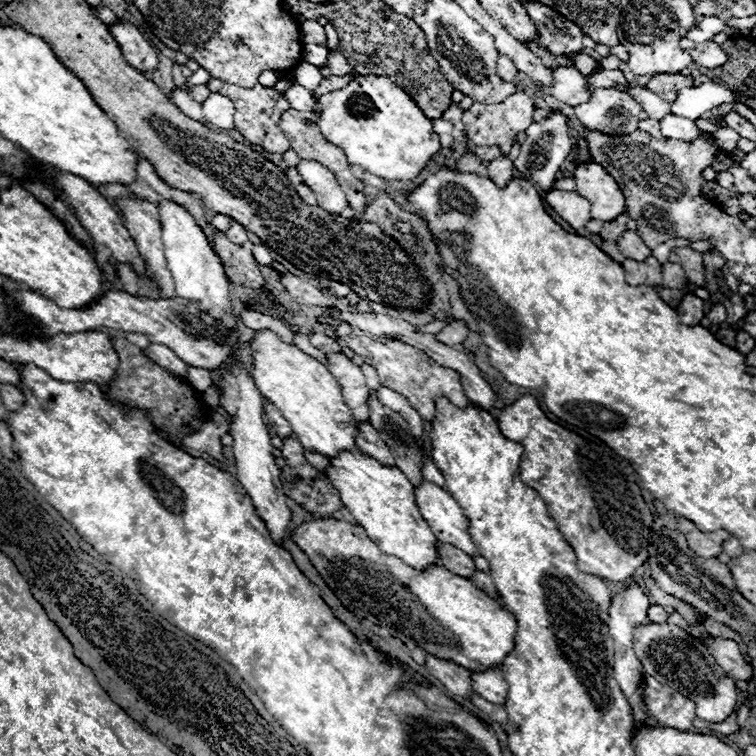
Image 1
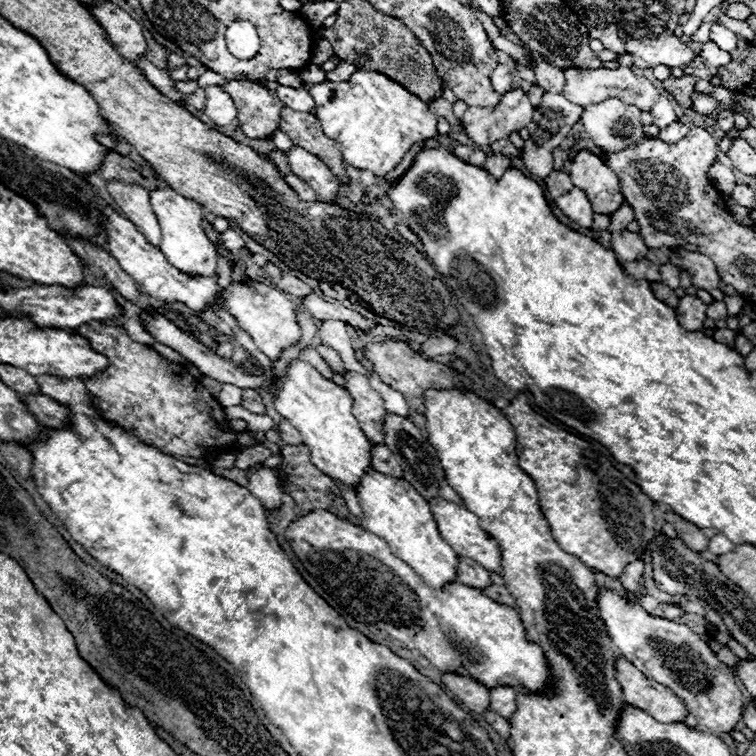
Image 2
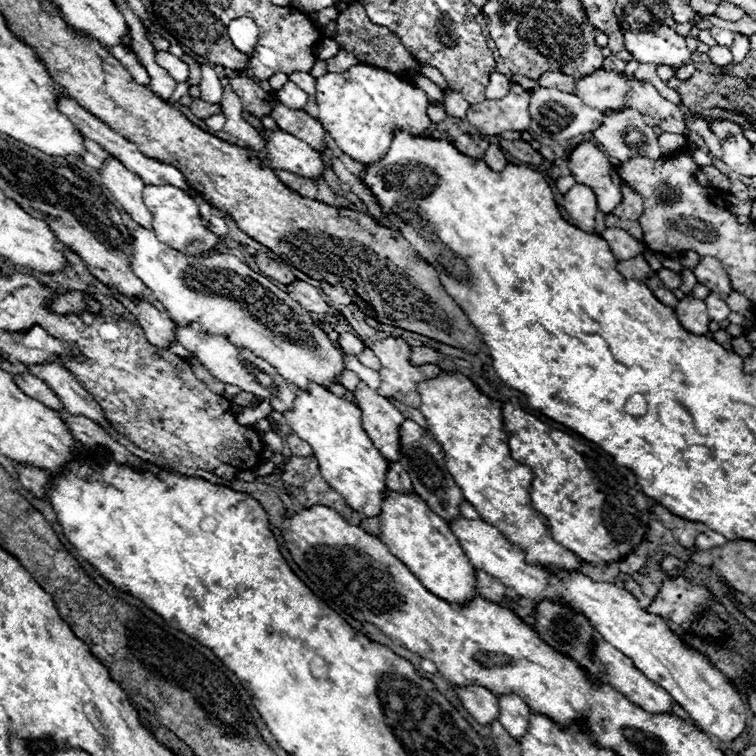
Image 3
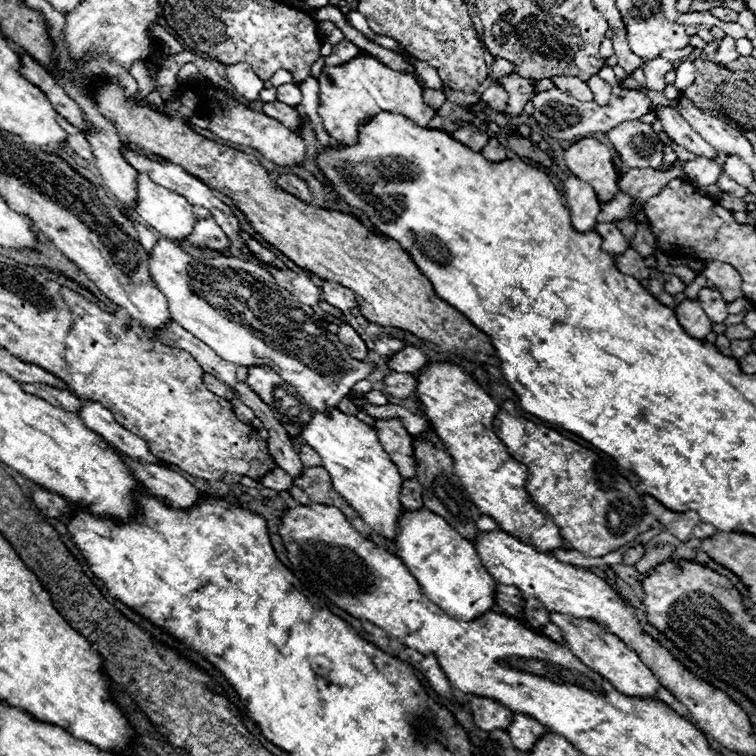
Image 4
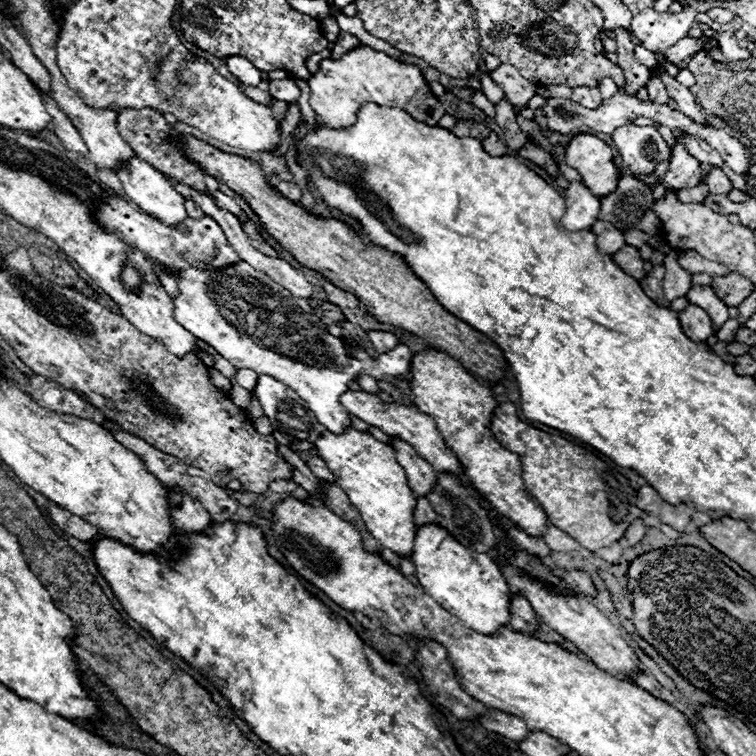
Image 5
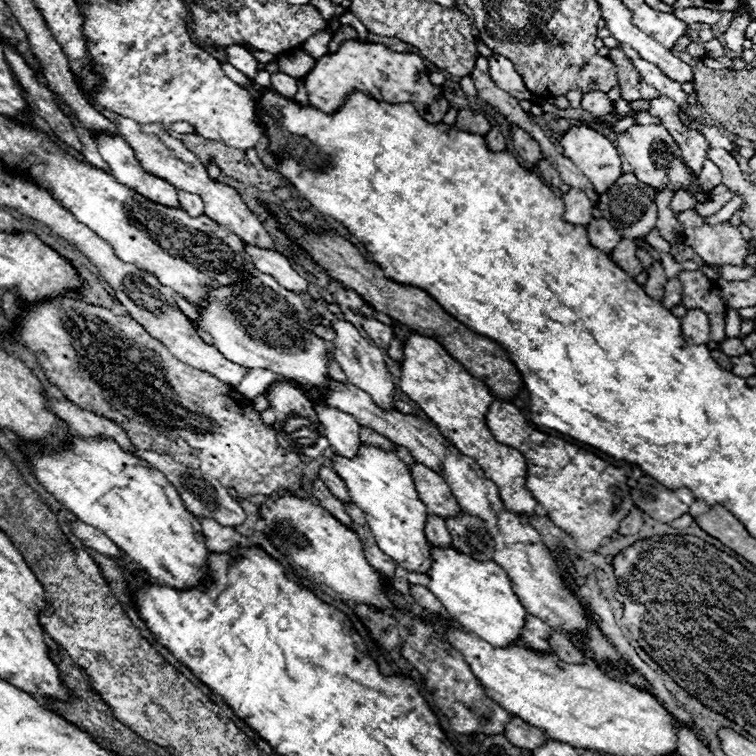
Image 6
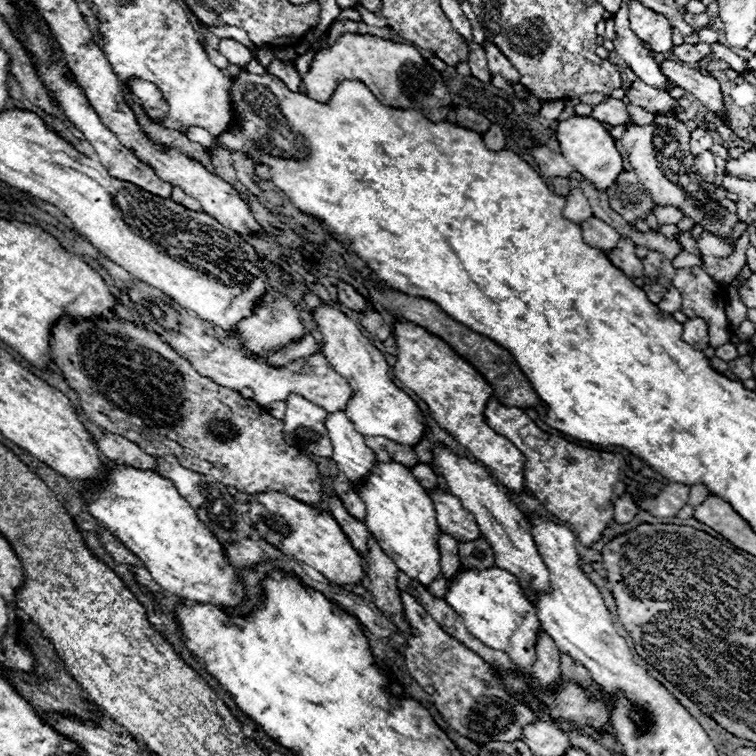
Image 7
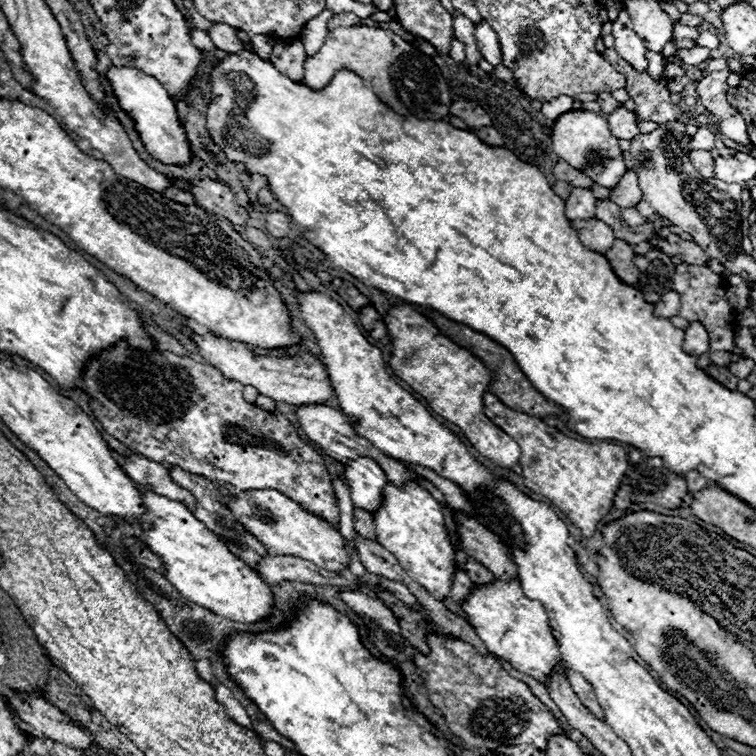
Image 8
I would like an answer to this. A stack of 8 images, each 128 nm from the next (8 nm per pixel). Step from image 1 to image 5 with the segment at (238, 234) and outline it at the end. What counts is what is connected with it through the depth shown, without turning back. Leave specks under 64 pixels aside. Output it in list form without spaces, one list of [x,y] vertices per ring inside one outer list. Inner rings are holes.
[[[136,154],[130,156],[128,162],[118,170],[118,178],[122,182],[126,196],[134,204],[138,204],[144,212],[152,212],[154,216],[158,216],[158,220],[162,220],[164,224],[176,224],[188,216],[186,208],[184,208],[184,196],[174,190],[174,186],[170,184],[170,180],[162,172],[152,168],[148,162],[140,160]]]

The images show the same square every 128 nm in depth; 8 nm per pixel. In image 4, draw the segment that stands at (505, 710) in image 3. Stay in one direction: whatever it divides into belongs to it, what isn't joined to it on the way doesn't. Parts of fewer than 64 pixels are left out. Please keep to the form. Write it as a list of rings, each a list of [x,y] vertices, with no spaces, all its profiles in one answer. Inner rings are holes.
[[[512,714],[512,716],[514,724],[508,728],[512,744],[522,752],[530,752],[536,746],[536,742],[546,734],[546,728],[528,716],[522,714]]]

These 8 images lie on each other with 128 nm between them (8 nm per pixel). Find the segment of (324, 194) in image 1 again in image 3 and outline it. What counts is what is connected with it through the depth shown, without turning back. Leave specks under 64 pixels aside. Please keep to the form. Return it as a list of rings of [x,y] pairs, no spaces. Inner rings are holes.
[[[280,128],[270,130],[270,136],[266,138],[266,150],[266,164],[272,170],[286,168],[288,172],[298,172],[298,176],[310,176],[312,180],[322,176],[324,164],[320,154],[300,138]]]

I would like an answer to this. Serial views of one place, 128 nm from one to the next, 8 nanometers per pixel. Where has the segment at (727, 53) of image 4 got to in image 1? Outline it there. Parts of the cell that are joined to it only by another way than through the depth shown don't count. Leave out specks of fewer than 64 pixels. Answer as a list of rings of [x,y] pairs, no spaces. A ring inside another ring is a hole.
[[[704,42],[704,44],[698,44],[694,50],[690,50],[692,54],[692,60],[704,68],[718,68],[722,64],[726,64],[728,56],[726,52],[716,44],[716,42]]]

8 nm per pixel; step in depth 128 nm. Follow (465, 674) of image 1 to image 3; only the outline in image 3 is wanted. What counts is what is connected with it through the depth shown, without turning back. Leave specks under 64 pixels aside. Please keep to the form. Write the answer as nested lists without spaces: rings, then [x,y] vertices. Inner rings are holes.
[[[456,686],[454,688],[462,706],[476,718],[478,724],[492,724],[494,720],[498,720],[498,714],[500,714],[500,708],[498,708],[498,698],[482,688],[482,686]]]

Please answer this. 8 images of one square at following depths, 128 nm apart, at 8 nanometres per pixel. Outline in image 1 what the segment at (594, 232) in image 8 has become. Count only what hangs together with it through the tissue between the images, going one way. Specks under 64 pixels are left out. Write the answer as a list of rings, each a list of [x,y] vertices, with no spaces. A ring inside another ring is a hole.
[[[626,230],[618,240],[616,240],[620,252],[626,256],[626,258],[632,258],[632,260],[646,260],[650,256],[650,248],[644,244],[644,240],[636,234],[636,232],[630,232]]]

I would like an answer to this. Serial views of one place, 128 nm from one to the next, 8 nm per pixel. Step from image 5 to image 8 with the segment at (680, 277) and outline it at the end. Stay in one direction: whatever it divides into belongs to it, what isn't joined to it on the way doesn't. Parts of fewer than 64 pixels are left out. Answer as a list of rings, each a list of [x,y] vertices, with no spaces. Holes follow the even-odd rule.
[[[668,292],[662,296],[662,300],[654,304],[654,314],[660,318],[672,318],[678,314],[678,308],[680,308],[678,292]]]

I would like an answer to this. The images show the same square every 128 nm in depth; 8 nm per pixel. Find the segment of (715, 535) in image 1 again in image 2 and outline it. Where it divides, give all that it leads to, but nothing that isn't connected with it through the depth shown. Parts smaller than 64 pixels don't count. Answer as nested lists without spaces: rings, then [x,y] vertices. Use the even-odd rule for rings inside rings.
[[[664,512],[664,520],[670,522],[670,524],[676,528],[678,536],[682,538],[682,542],[684,542],[688,548],[696,550],[696,552],[706,550],[706,544],[708,544],[708,540],[710,540],[710,536],[716,534],[716,530],[702,530],[702,528],[690,524],[688,520],[680,518],[680,516],[674,514],[674,512]]]

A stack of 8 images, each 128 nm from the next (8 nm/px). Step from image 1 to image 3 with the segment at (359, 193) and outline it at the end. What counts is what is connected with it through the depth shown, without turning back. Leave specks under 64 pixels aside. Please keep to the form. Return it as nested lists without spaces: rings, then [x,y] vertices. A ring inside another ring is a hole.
[[[278,104],[272,108],[270,116],[274,118],[278,128],[282,128],[284,132],[290,132],[292,136],[298,136],[302,142],[310,144],[314,150],[326,148],[326,144],[324,144],[326,130],[322,128],[322,124],[316,118],[308,116],[304,110],[292,110],[292,108]]]

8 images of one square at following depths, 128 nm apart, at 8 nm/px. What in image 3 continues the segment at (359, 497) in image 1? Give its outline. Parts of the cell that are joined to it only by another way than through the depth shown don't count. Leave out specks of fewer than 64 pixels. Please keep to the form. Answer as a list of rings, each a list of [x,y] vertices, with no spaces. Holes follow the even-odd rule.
[[[388,490],[380,514],[380,530],[380,540],[388,546],[388,550],[398,556],[398,560],[402,560],[434,596],[454,604],[466,604],[474,596],[480,596],[476,590],[476,568],[470,564],[458,538],[450,526],[438,514],[430,512],[418,496],[402,496]]]

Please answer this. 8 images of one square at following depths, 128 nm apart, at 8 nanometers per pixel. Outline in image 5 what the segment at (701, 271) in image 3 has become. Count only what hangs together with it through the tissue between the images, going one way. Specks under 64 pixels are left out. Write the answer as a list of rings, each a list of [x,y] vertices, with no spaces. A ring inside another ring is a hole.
[[[730,272],[728,276],[714,278],[712,288],[718,294],[718,298],[724,300],[728,306],[740,306],[752,294],[754,284],[748,278]]]

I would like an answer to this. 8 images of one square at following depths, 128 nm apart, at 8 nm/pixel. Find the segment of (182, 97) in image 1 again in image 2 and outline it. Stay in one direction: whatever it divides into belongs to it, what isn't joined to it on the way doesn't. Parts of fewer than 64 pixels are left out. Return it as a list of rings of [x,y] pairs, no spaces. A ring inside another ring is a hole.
[[[146,56],[134,60],[134,64],[136,64],[136,68],[142,72],[142,76],[144,76],[152,86],[156,86],[156,88],[158,88],[164,96],[168,96],[170,100],[182,104],[182,94],[174,90],[174,80],[170,80],[170,76],[168,76],[166,70],[156,68]]]

